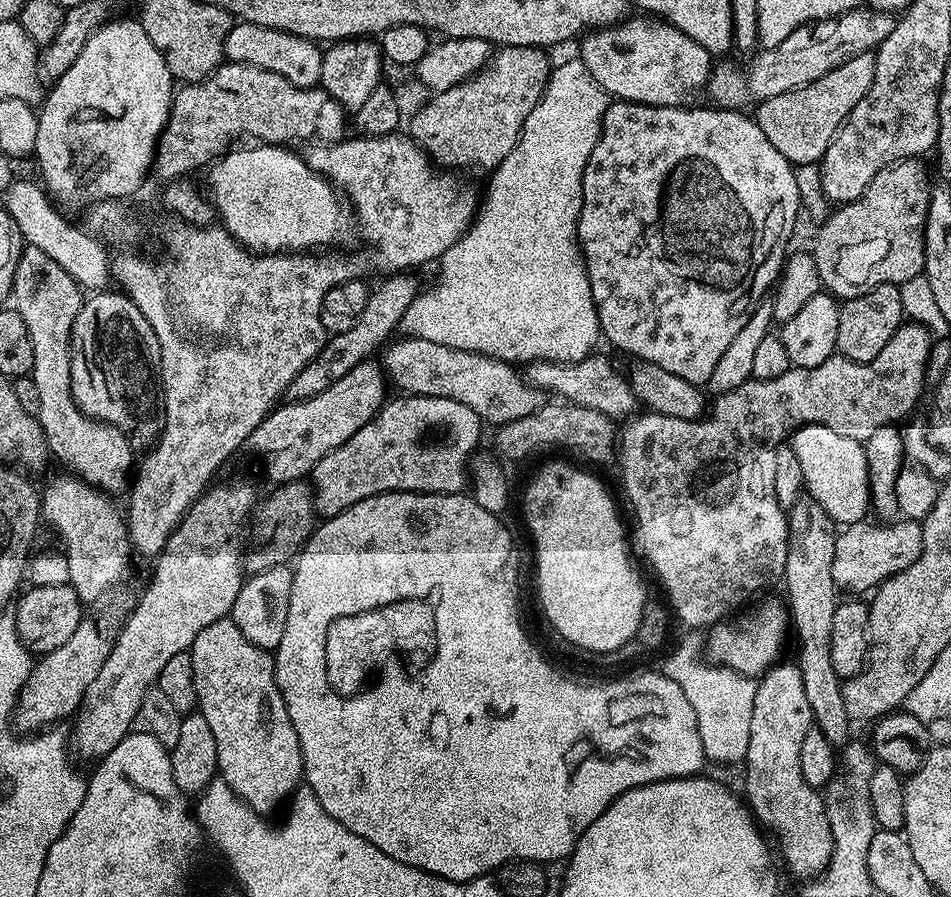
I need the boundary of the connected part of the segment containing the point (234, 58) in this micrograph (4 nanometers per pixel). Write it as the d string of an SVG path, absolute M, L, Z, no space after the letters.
M233 23L230 34L226 34L224 55L231 63L258 66L262 70L270 70L270 74L282 74L286 82L299 88L314 88L320 83L322 74L321 45L305 36L295 36L282 30L274 30L257 24Z

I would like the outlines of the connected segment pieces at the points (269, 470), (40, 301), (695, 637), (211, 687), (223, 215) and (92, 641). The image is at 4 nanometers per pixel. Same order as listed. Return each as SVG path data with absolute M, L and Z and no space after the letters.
M369 358L354 366L334 386L322 390L322 394L305 400L281 403L269 412L261 424L252 431L247 442L249 449L260 455L264 472L277 485L291 480L304 480L330 450L338 450L346 438L358 434L366 422L370 422L386 403L384 384L386 373L375 359Z
M31 246L25 247L16 257L16 273L12 279L11 303L16 312L22 314L22 322L30 330L30 342L34 342L34 366L31 370L34 387L38 389L38 414L36 419L40 421L44 437L48 443L48 451L53 461L61 460L69 473L75 474L87 484L102 492L109 494L127 493L130 488L130 477L134 472L134 449L132 441L123 432L119 432L114 426L103 424L100 420L93 420L77 406L72 397L70 386L70 354L72 353L72 327L74 318L78 318L78 310L86 299L85 293L50 254L42 254L42 250Z
M687 629L684 632L677 642L676 648L667 658L665 664L662 665L664 676L678 682L680 687L682 687L682 692L689 699L690 706L694 709L695 717L698 718L698 732L701 735L705 757L709 761L739 763L743 761L746 750L749 749L750 723L757 683L753 677L734 671L733 668L704 660L700 662L698 653L701 655L706 648L706 640L703 633L697 629Z
M231 618L210 622L210 626L194 638L190 651L198 711L206 718L210 730L214 730L214 746L218 746L219 779L224 780L226 786L230 786L230 790L242 797L255 812L269 814L291 797L304 775L298 734L276 684L275 659L265 649L254 646Z
M261 143L259 146L248 146L252 148L236 148L224 153L207 169L208 172L208 188L210 193L210 203L214 209L215 215L220 216L219 223L229 232L233 238L247 248L253 254L308 254L313 250L324 250L320 248L332 248L335 244L350 243L352 240L352 232L354 234L354 213L346 203L345 197L325 178L320 176L312 169L301 155L295 156L288 146L273 146L271 144Z
M108 612L105 616L94 617L85 615L80 621L78 630L66 641L63 646L58 646L58 650L45 652L32 665L32 672L26 678L22 686L20 696L16 699L16 711L14 713L14 728L20 734L36 734L49 726L56 726L59 720L64 720L73 715L84 703L86 690L90 690L90 682L98 678L98 670L102 670L102 662L110 654L110 650L116 641L116 633L122 623L121 617L116 617L114 613Z

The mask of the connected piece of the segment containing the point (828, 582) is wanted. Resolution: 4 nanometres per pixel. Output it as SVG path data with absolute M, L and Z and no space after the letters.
M804 494L796 499L794 506L787 511L788 517L788 553L786 554L786 570L783 587L788 587L790 624L794 629L794 640L800 643L800 660L798 667L802 674L802 686L806 686L806 699L810 702L810 710L815 727L826 734L826 738L834 746L843 746L850 740L848 727L850 721L846 714L846 706L842 706L842 678L834 674L834 662L830 662L830 633L834 623L834 610L838 603L838 589L834 582L834 546L838 535L838 525L818 506L811 496Z

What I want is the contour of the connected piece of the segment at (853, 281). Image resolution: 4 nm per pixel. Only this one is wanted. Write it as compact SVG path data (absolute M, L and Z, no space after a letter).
M920 158L899 160L878 170L878 174L870 178L870 186L862 190L858 199L839 205L835 209L836 213L832 217L829 215L823 221L825 224L817 230L816 241L810 245L814 266L818 268L818 278L823 291L835 296L837 301L858 298L874 290L874 286L883 284L899 286L923 273L924 223L928 217L928 203L932 193L924 163L925 161Z

